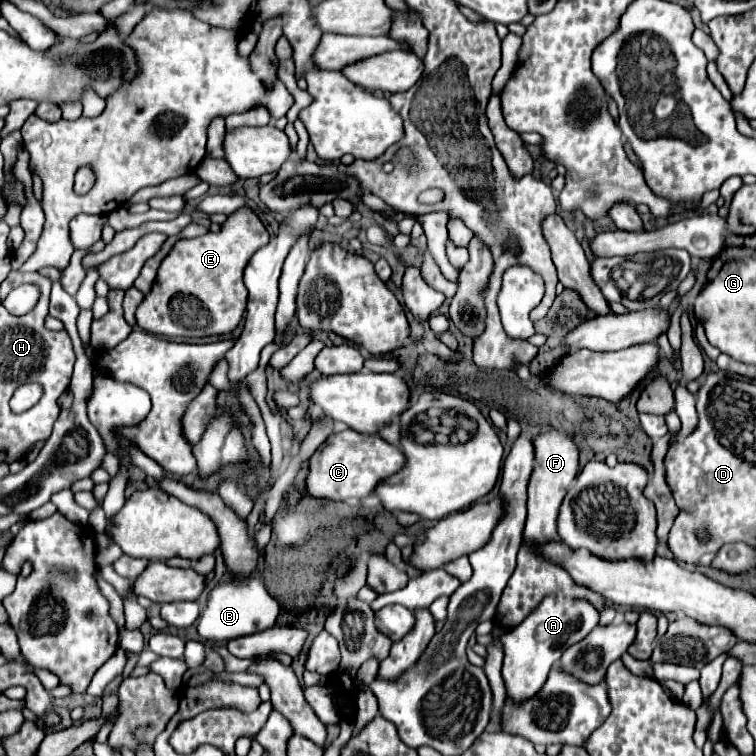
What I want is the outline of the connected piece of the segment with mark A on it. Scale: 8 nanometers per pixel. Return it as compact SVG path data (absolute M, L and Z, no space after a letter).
M545 597L517 629L511 629L501 637L503 649L505 649L505 661L503 661L503 679L507 687L507 697L511 697L515 703L525 701L527 697L533 697L543 683L547 681L547 673L555 661L561 659L561 653L585 639L589 631L599 623L599 611L585 599L577 597Z

